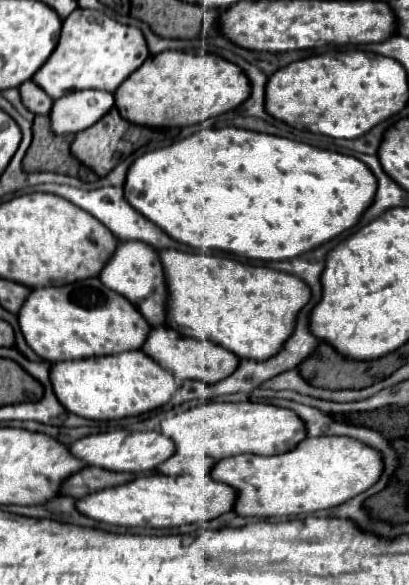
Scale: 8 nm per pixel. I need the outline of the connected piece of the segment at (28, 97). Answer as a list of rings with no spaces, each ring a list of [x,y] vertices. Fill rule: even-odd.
[[[30,79],[24,81],[20,85],[20,95],[22,95],[22,103],[32,111],[32,113],[40,113],[40,115],[48,115],[52,109],[52,99]]]

